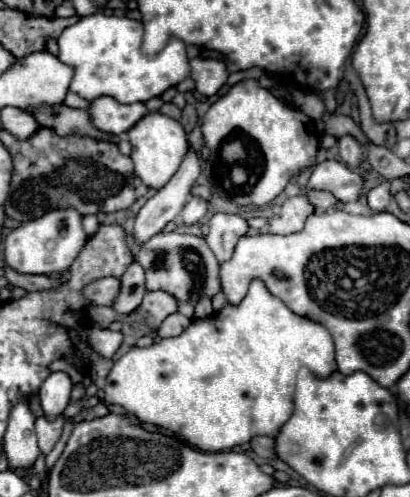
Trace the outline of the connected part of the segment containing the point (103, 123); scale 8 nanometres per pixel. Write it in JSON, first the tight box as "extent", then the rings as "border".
{"extent":[89,97,149,135],"border":[[[99,97],[91,103],[89,113],[95,127],[99,127],[101,131],[121,135],[129,131],[141,117],[145,117],[149,109],[145,107],[145,103],[121,105],[113,97]]]}

